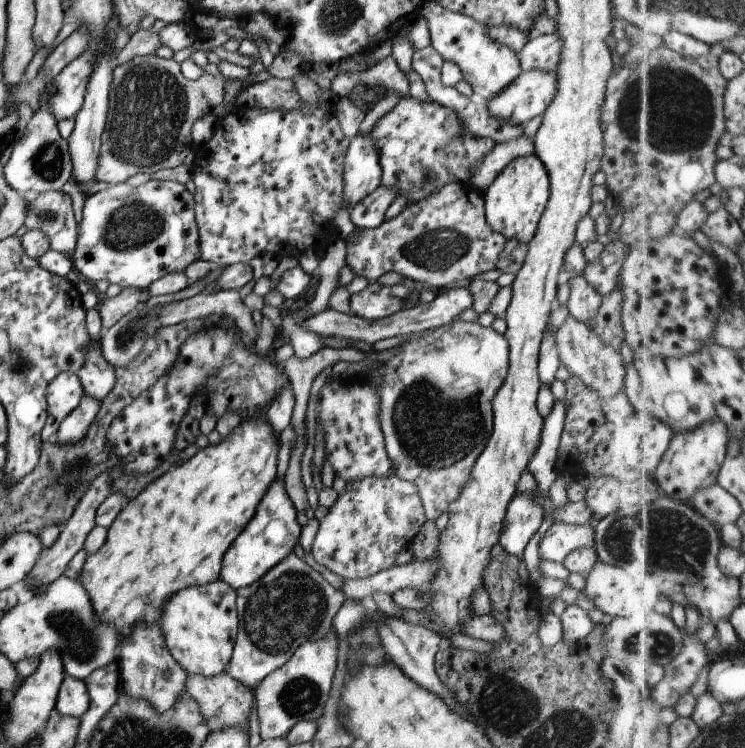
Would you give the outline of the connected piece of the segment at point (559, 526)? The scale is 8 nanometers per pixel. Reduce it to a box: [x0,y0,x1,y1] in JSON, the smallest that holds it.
[537,522,594,563]

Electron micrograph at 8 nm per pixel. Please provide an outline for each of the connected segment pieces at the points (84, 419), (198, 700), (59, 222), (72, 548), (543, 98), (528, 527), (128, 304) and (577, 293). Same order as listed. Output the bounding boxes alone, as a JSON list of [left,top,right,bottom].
[[54,394,98,446],[185,670,253,732],[21,190,78,256],[23,474,111,593],[485,70,557,128],[498,490,543,557],[97,287,141,337],[566,276,601,326]]

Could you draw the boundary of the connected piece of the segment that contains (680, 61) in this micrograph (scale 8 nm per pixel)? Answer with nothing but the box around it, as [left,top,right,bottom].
[598,32,728,242]

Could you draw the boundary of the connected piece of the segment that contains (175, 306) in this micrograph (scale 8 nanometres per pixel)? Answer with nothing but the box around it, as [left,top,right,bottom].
[157,290,258,344]

